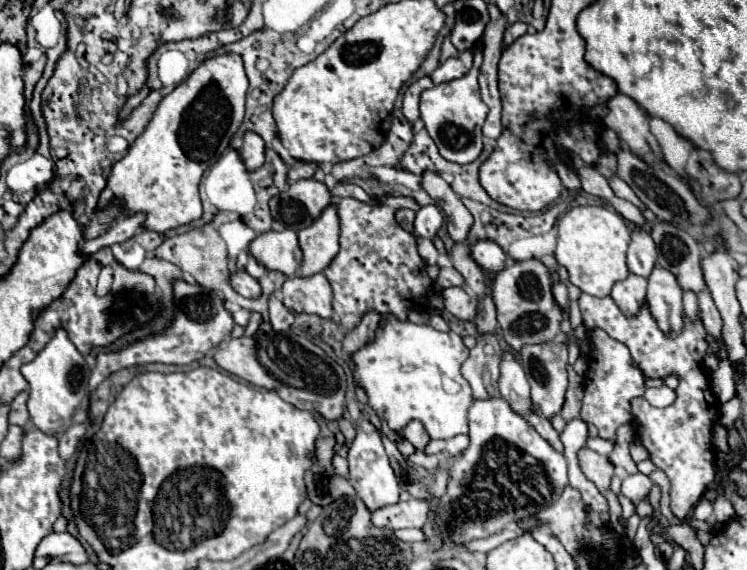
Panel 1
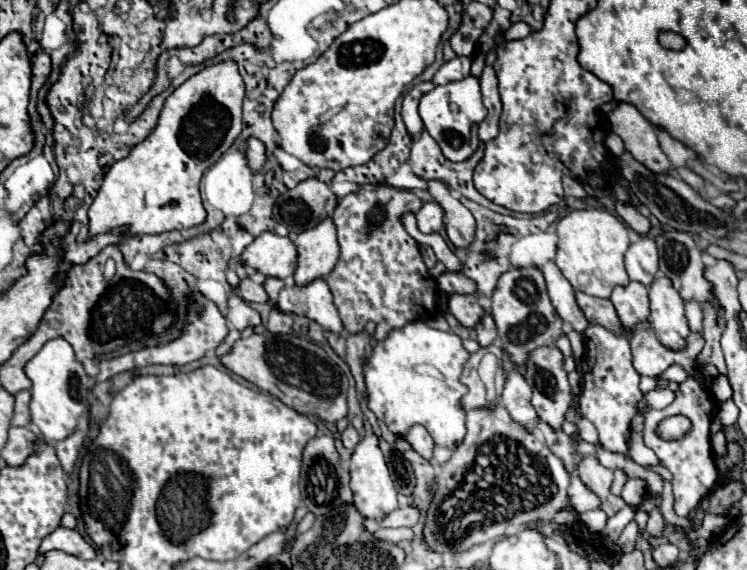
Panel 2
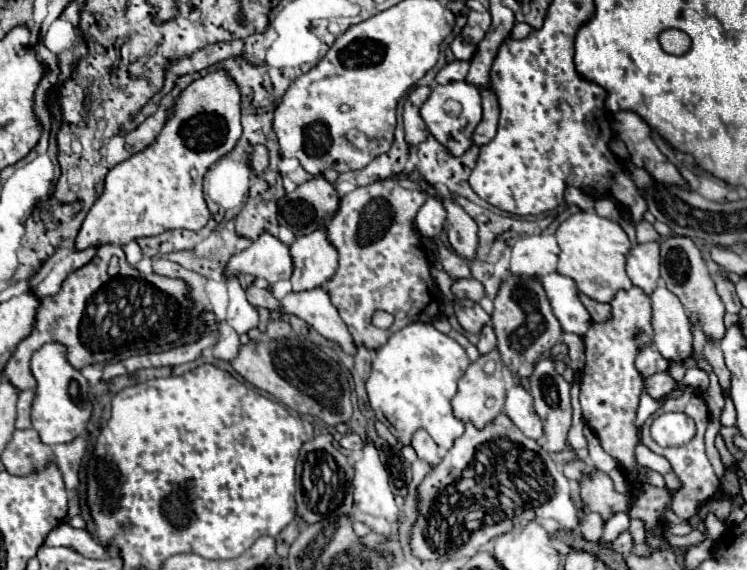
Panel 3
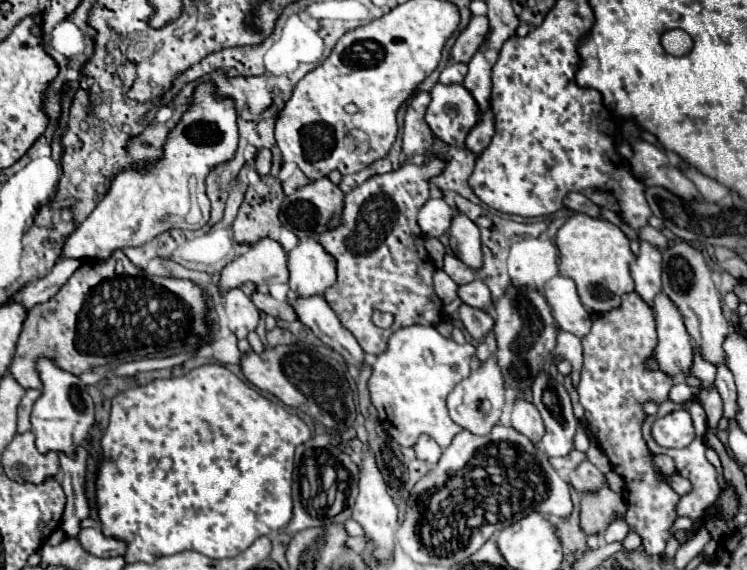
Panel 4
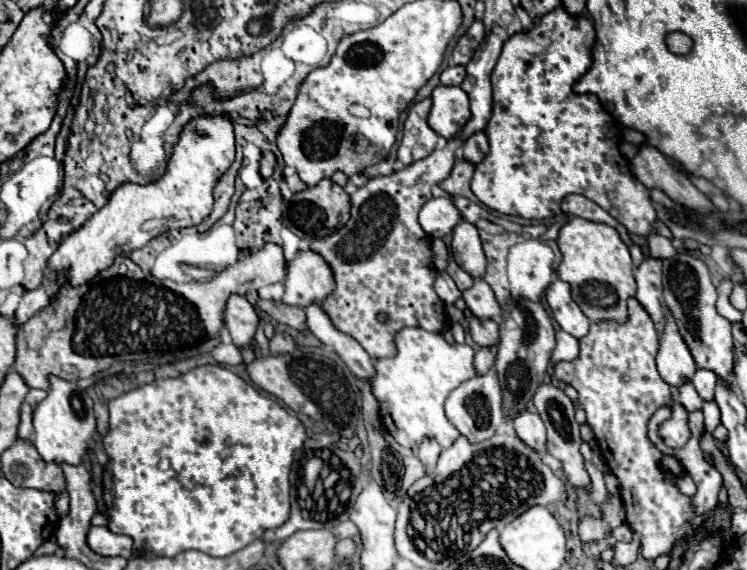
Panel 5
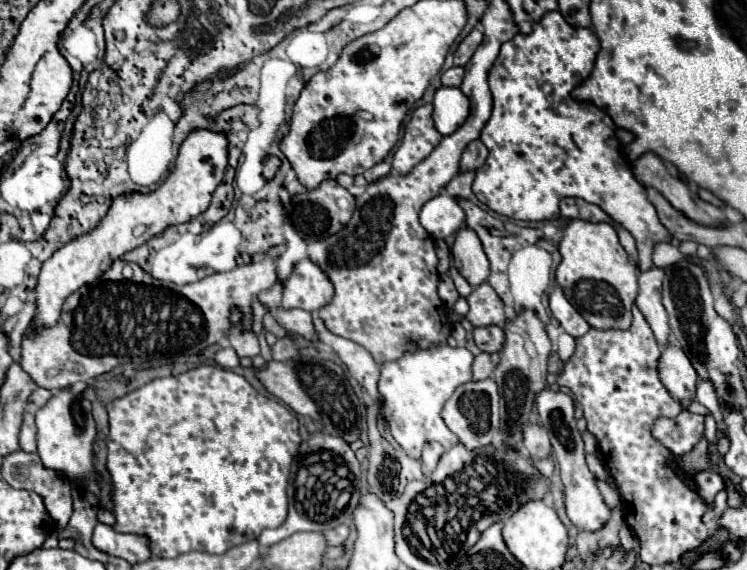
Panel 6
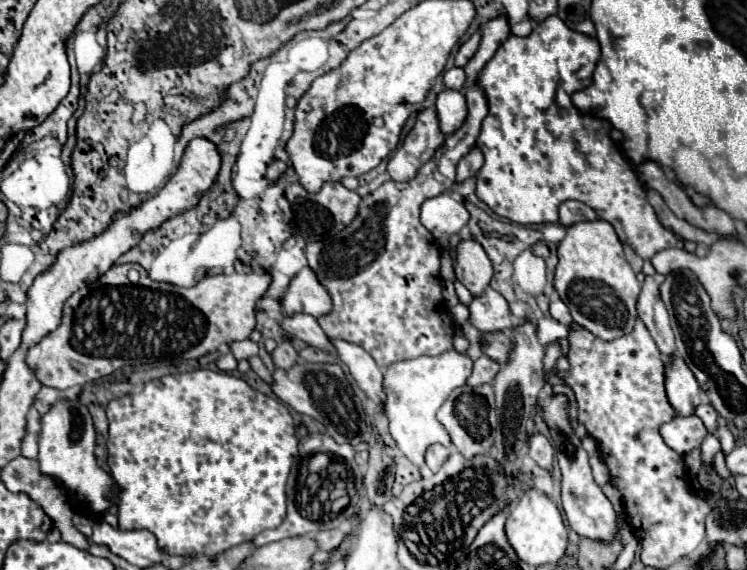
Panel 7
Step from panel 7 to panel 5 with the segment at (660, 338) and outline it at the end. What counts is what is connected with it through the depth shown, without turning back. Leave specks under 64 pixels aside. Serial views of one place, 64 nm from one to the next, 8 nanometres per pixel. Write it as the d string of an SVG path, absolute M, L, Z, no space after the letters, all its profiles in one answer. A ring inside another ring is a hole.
M646 258L636 270L634 278L638 282L636 300L652 318L656 332L664 330L664 306L662 306L662 260Z

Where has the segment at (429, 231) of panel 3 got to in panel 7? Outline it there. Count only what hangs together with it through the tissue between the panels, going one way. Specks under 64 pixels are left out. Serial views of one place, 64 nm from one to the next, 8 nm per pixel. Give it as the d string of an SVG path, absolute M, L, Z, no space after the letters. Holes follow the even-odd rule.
M440 194L422 204L422 224L438 240L458 234L462 226L468 224L468 220L470 220L470 214L464 208L464 204L456 202L448 194Z

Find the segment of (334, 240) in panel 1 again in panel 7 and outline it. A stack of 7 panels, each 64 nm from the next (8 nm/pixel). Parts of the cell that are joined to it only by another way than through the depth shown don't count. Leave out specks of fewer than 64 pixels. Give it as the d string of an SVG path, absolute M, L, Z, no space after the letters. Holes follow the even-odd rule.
M304 268L290 282L290 288L282 298L282 308L286 316L294 316L302 312L320 318L324 314L330 314L332 300L326 288L316 280L316 276L312 276L312 270Z

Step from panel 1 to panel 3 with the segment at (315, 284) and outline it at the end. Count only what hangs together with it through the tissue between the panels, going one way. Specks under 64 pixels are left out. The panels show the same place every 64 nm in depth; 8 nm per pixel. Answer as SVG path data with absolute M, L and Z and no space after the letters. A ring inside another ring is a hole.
M314 288L312 292L290 292L282 300L284 310L272 311L270 319L279 319L283 314L294 314L308 322L320 336L338 344L342 352L354 356L358 346L354 344L352 334L346 324L340 320L334 304L328 300L324 288Z

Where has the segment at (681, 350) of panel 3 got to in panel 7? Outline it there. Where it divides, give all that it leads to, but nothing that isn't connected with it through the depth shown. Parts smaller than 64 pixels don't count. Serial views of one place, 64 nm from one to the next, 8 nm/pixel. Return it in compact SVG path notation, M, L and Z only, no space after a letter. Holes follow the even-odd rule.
M672 356L672 360L666 364L666 394L678 416L690 416L694 414L696 406L702 404L702 392L696 378L692 372L688 372L688 366L678 356Z

